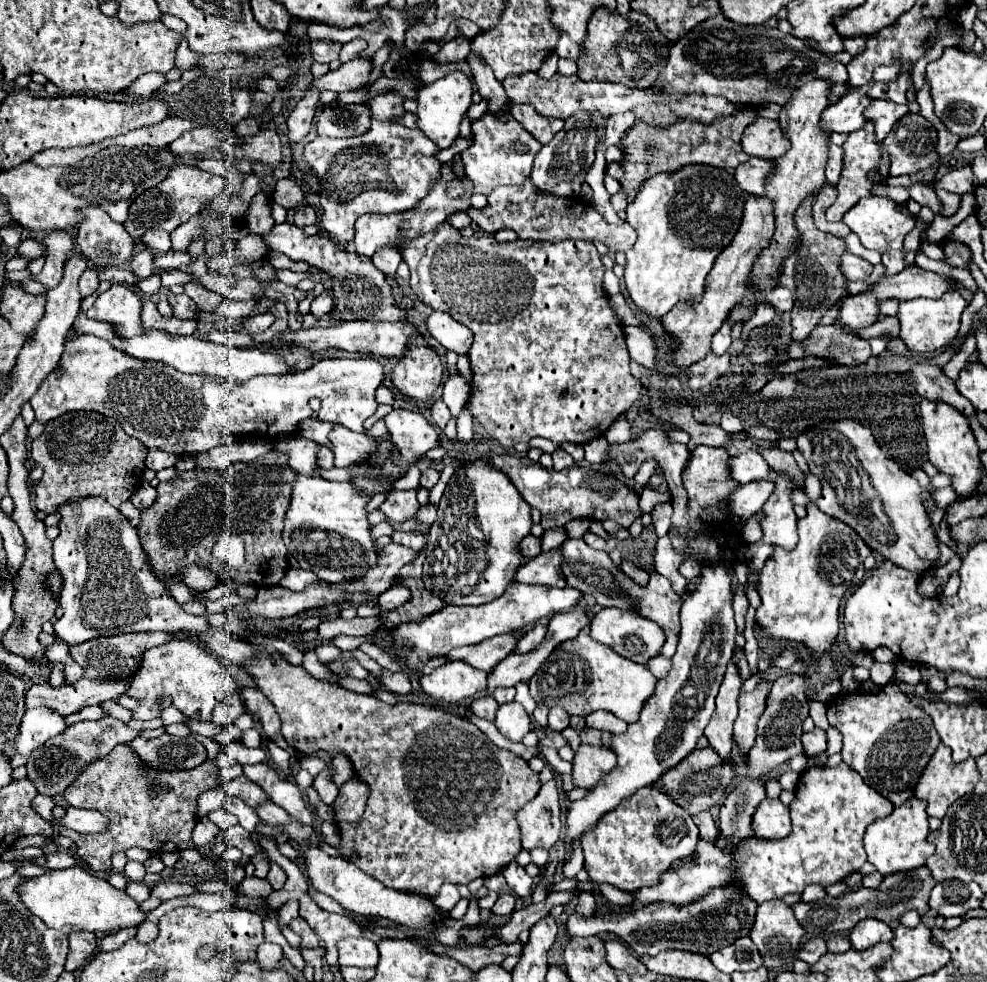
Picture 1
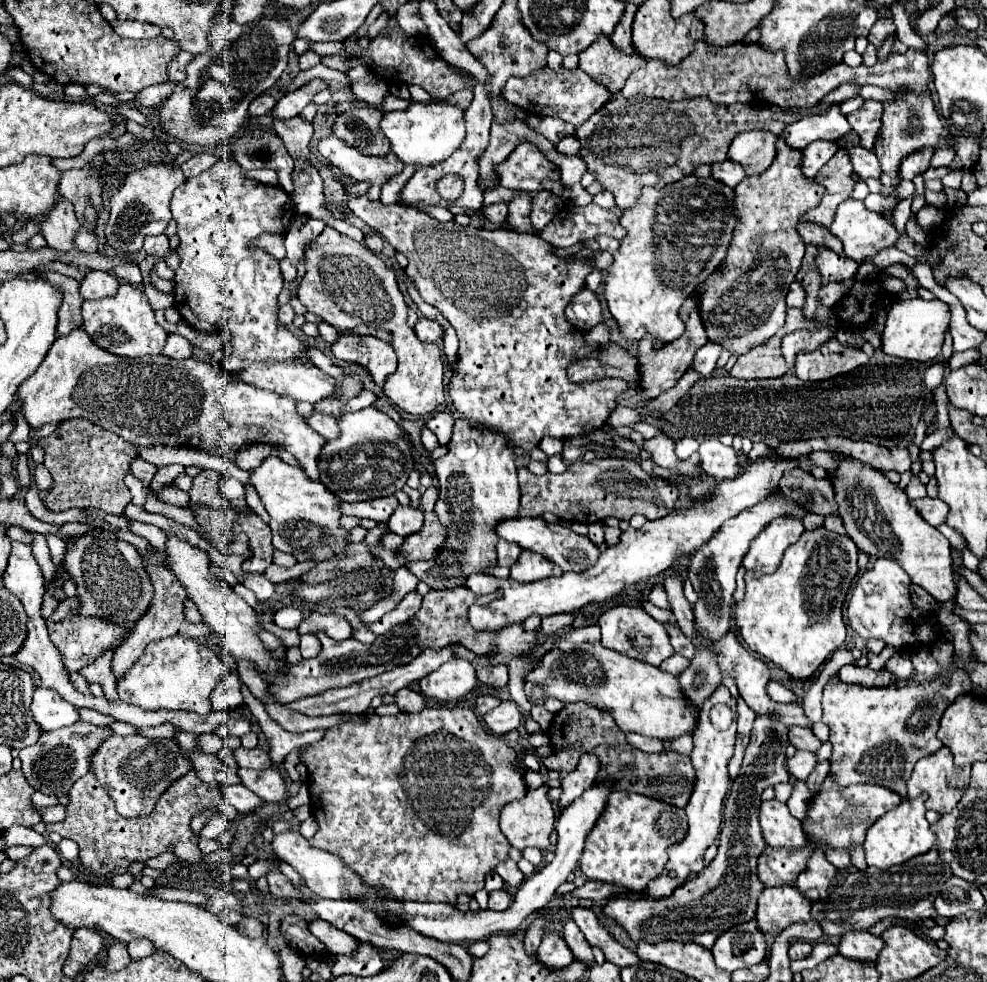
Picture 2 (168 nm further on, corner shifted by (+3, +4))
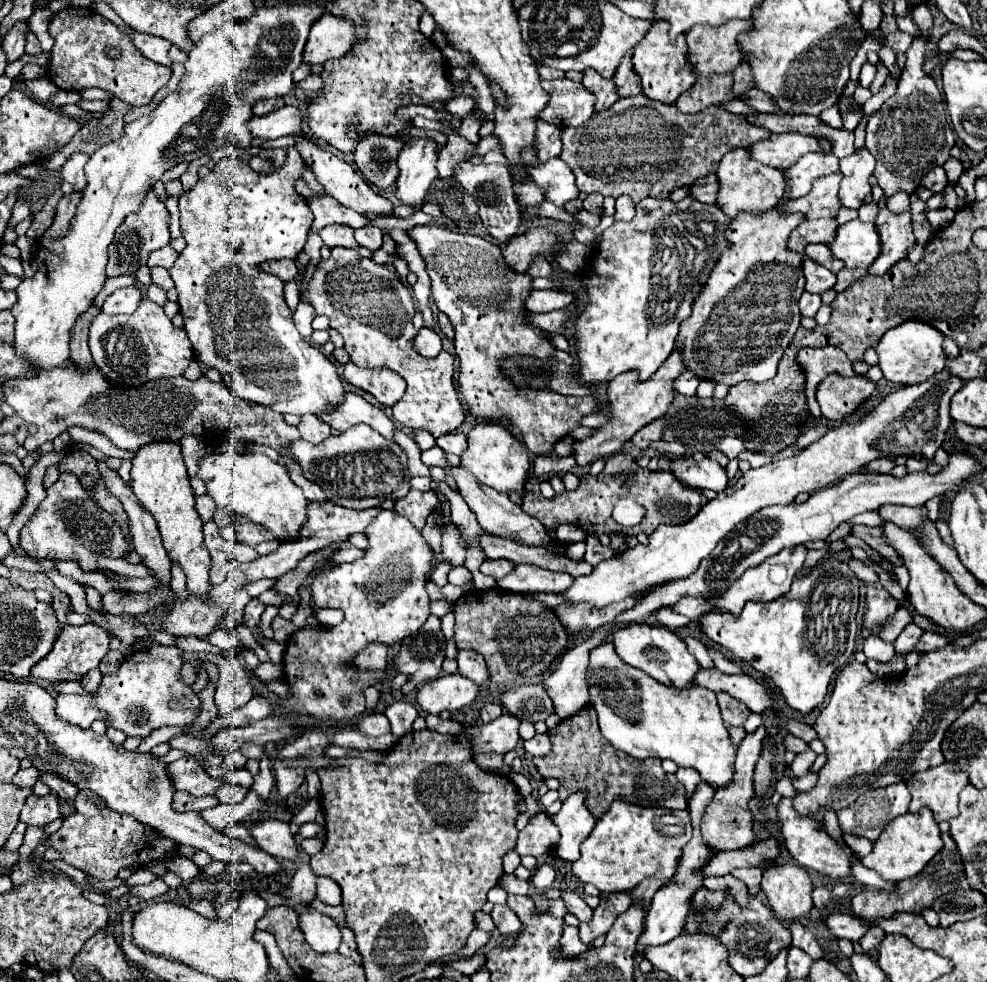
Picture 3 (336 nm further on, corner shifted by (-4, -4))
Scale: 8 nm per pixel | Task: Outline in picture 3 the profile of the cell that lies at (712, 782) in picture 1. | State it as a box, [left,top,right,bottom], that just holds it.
[533,705,687,819]

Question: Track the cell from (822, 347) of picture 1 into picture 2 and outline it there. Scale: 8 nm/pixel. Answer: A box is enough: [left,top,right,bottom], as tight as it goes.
[796,337,868,381]

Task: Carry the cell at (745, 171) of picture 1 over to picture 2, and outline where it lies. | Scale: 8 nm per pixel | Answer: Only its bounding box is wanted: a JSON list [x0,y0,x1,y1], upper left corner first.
[712,159,746,187]

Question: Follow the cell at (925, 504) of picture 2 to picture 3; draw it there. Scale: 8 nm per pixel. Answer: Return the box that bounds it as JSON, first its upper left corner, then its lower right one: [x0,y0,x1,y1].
[879,505,927,529]

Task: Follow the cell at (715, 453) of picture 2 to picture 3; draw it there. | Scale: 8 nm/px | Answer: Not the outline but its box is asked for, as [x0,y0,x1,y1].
[669,459,727,491]

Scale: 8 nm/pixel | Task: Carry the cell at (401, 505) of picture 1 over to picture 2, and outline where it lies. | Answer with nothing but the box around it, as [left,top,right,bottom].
[340,495,400,521]

